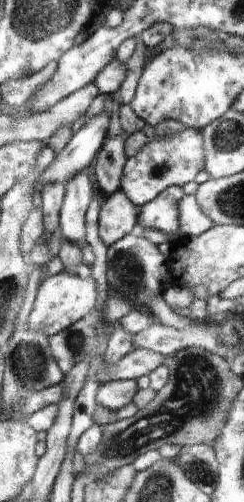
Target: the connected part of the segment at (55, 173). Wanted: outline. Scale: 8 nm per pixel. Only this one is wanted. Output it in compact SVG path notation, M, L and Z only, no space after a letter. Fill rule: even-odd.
M106 109L90 118L90 122L73 135L64 151L55 157L52 165L38 173L32 185L32 196L36 193L40 195L48 183L52 185L60 181L65 185L68 179L72 179L80 171L91 170L98 151L108 137L109 123L110 113Z

